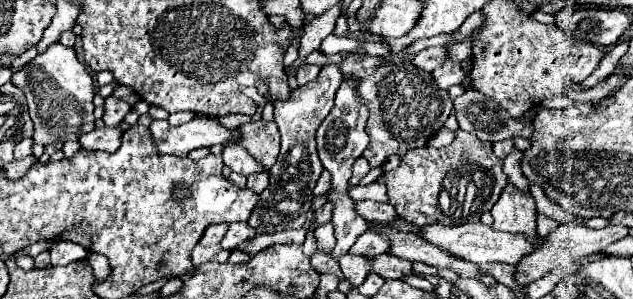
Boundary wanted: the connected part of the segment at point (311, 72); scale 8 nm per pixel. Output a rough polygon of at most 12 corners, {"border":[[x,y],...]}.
{"border":[[301,65],[297,69],[297,83],[307,85],[313,81],[321,67]]}

